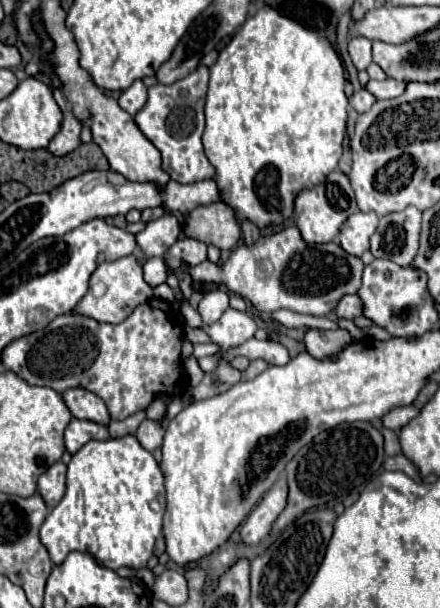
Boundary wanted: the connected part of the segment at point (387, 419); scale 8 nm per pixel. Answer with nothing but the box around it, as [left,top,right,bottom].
[383,405,421,431]

